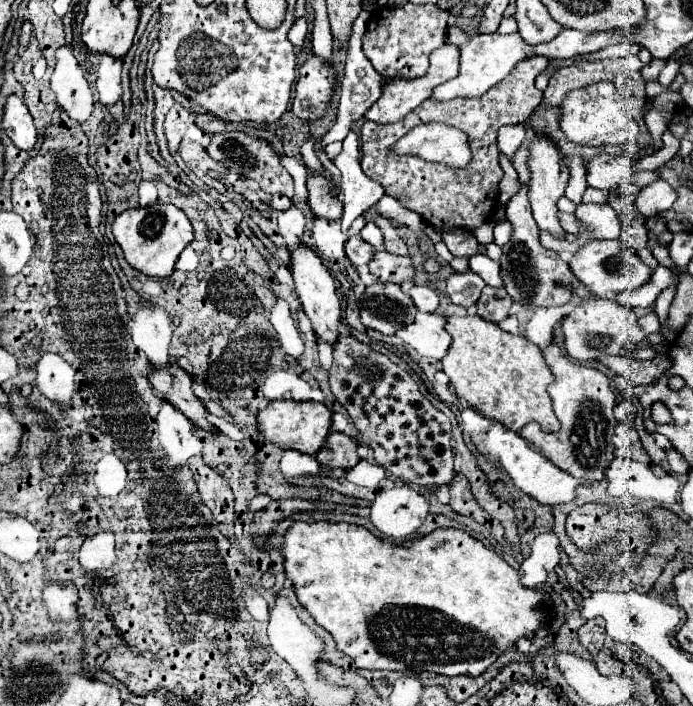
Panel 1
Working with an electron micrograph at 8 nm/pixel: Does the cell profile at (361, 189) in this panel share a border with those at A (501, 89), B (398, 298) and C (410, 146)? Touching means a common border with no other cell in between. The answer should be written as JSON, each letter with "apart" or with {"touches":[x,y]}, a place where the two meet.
{"A":{"touches":[363,170]},"B":"apart","C":"apart"}

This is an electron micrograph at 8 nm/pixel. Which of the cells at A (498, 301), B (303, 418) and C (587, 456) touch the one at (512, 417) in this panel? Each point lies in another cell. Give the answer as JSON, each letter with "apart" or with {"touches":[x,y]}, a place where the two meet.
{"A":{"touches":[486,320]},"B":"apart","C":{"touches":[551,400]}}

